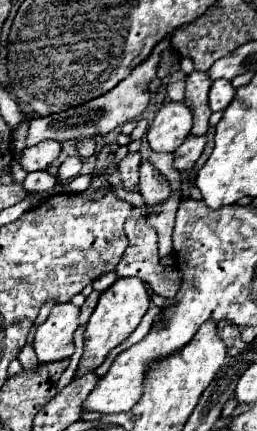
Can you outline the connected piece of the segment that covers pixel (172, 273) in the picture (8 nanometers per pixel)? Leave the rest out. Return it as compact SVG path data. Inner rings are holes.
M130 214L126 220L126 236L130 240L128 250L124 252L116 274L118 276L136 276L144 282L148 282L152 286L152 292L164 298L174 298L180 290L180 282L182 282L182 274L176 268L162 268L160 266L160 256L158 256L158 236L156 230L150 228L150 224L146 222L148 214Z

